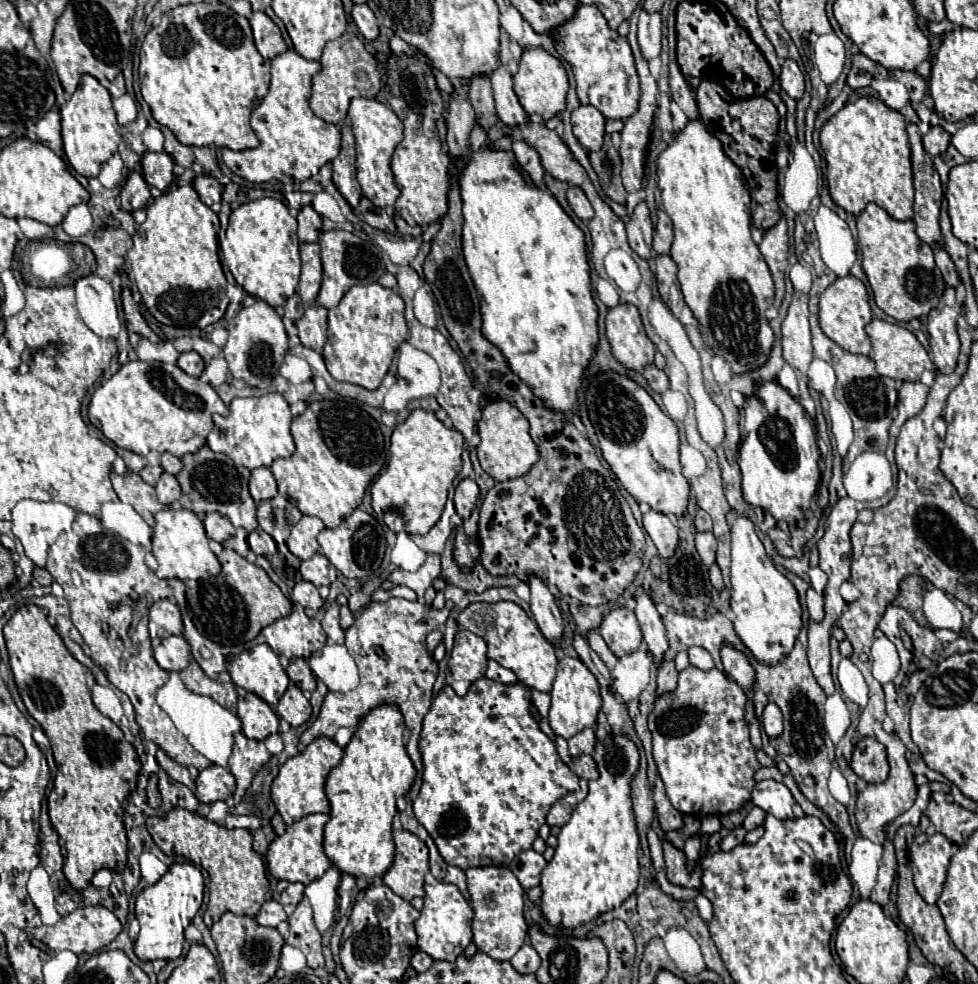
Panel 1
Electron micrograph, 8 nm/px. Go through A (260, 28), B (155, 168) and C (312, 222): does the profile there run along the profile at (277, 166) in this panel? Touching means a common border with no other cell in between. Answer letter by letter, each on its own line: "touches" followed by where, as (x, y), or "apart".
A: touches (279, 54)
B: apart
C: apart

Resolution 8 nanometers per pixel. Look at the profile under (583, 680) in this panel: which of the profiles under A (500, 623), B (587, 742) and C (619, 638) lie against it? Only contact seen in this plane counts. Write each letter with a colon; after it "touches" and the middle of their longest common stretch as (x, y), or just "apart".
A: touches (555, 675)
B: touches (579, 731)
C: apart

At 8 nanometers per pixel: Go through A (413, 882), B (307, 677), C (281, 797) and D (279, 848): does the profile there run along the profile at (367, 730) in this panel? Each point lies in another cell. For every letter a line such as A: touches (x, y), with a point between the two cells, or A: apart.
A: touches (393, 854)
B: apart
C: touches (328, 776)
D: touches (323, 840)

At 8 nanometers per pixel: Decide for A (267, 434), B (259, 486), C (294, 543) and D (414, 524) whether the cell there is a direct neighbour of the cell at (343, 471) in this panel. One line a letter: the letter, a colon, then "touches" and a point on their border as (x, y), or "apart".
A: touches (293, 442)
B: touches (273, 475)
C: touches (316, 516)
D: touches (380, 470)

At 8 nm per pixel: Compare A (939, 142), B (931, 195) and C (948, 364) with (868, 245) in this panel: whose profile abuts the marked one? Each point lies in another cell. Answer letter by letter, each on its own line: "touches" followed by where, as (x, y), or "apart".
A: apart
B: touches (917, 234)
C: touches (937, 302)

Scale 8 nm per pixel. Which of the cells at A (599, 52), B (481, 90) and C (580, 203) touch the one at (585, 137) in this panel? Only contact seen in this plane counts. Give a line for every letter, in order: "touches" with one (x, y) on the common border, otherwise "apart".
A: touches (595, 108)
B: apart
C: apart

